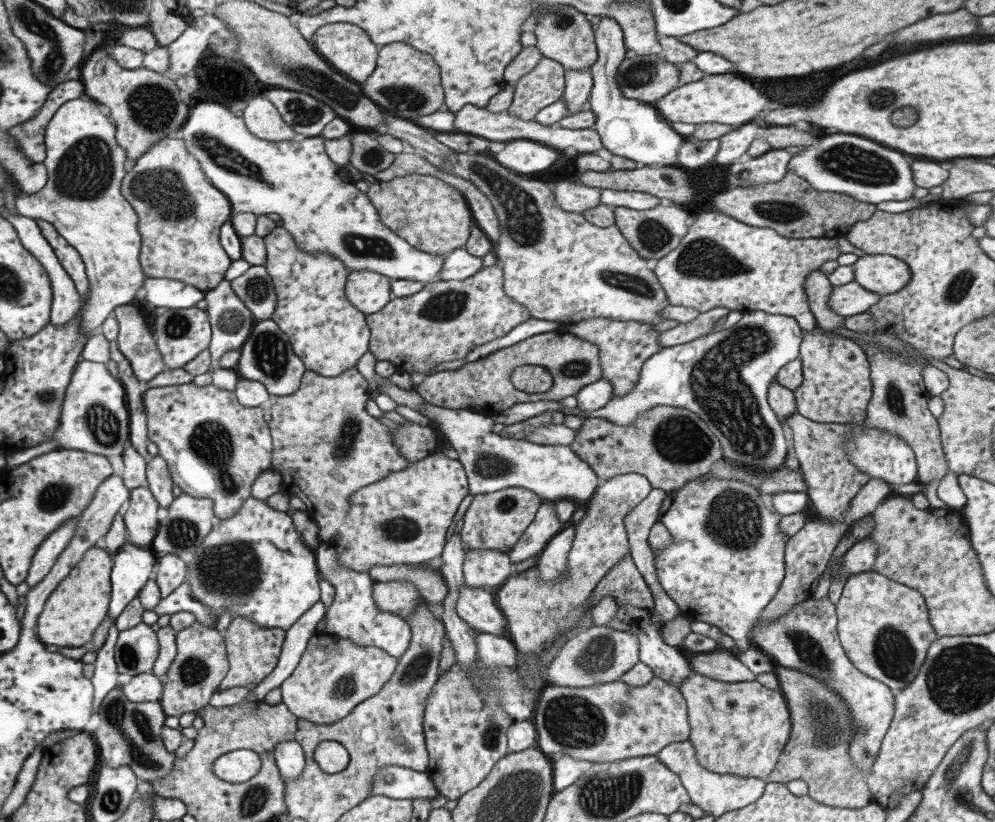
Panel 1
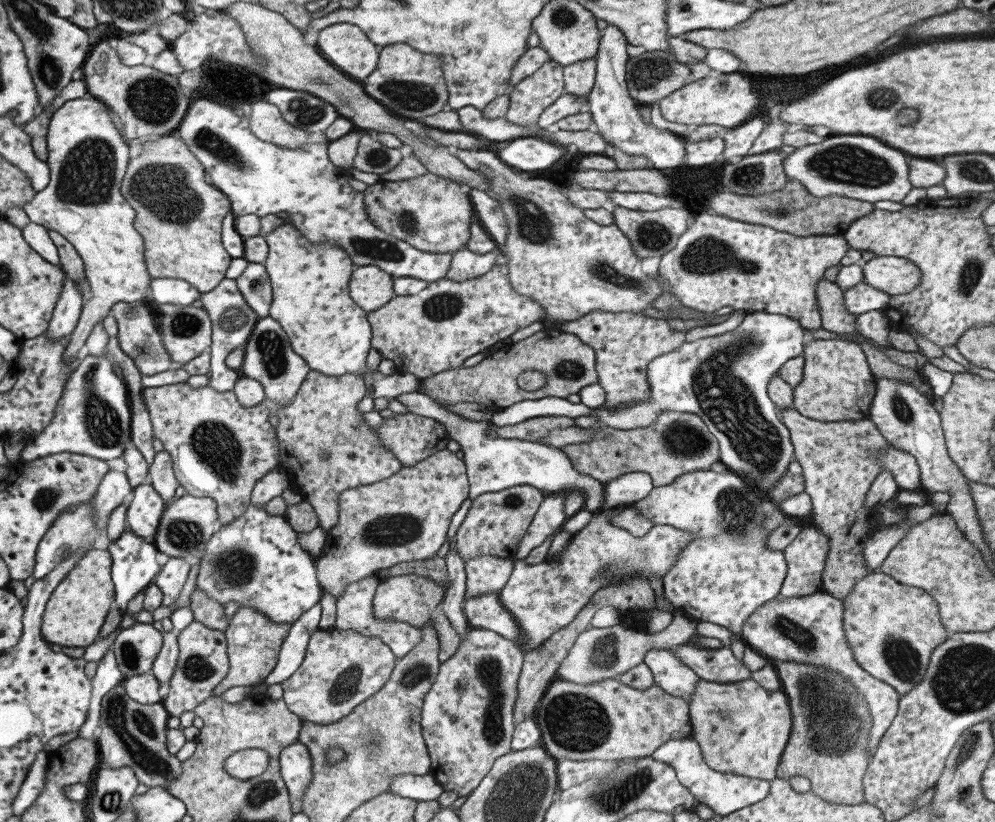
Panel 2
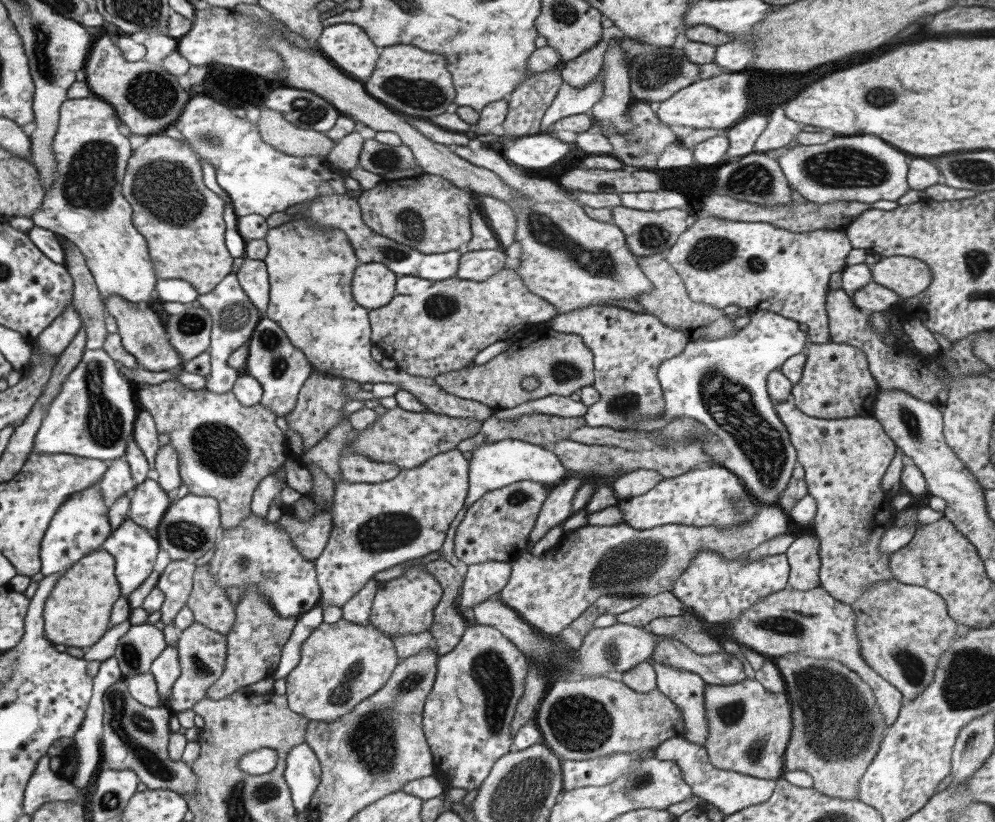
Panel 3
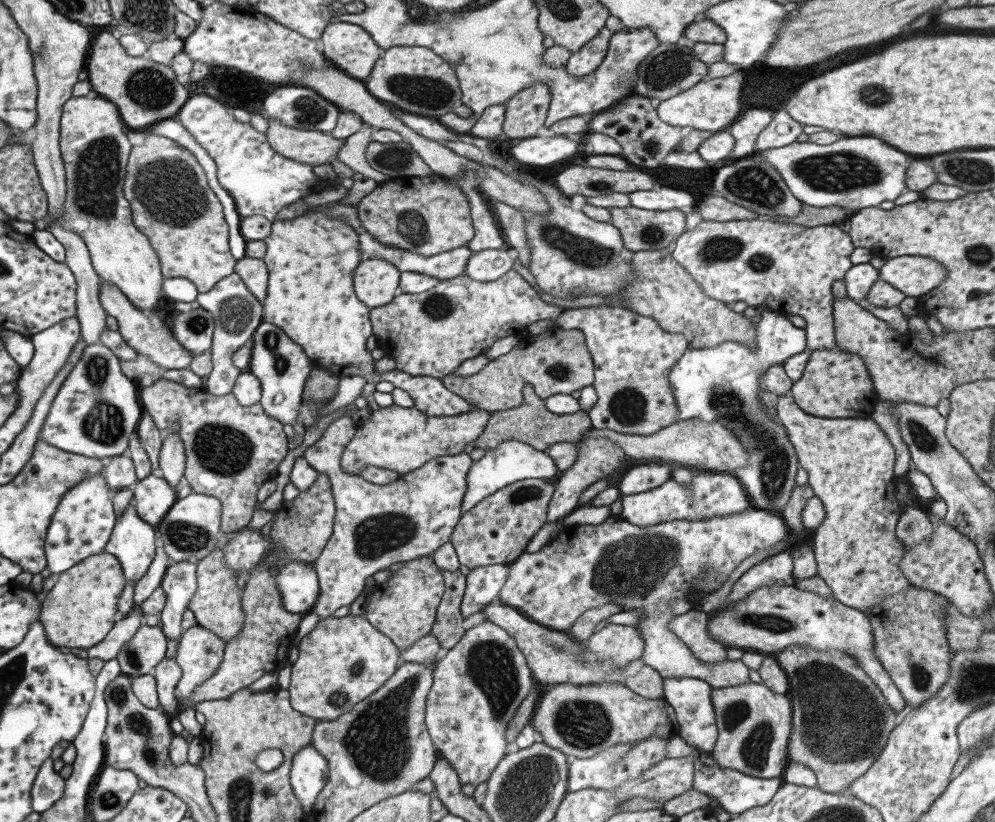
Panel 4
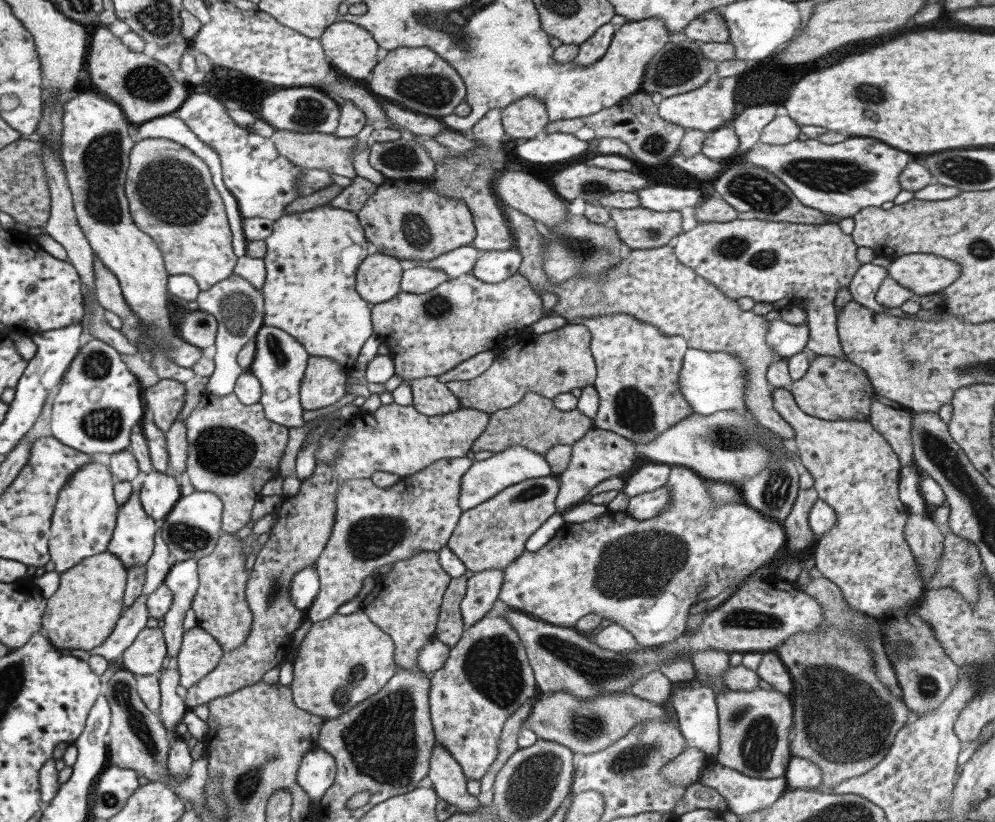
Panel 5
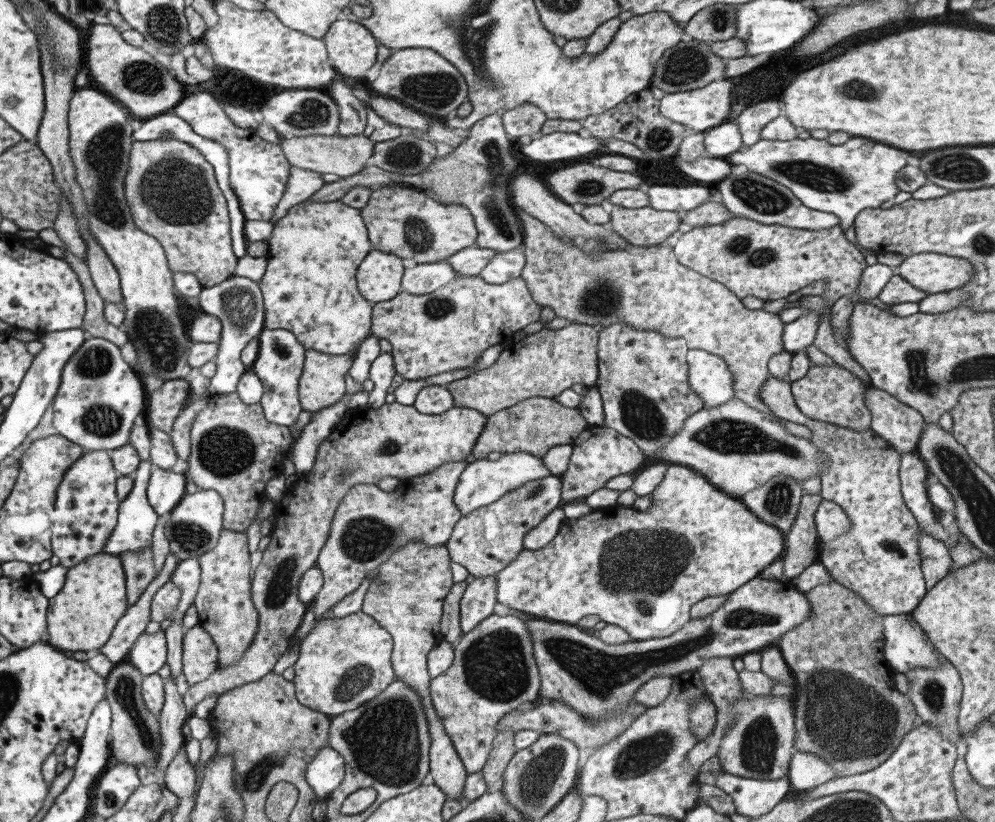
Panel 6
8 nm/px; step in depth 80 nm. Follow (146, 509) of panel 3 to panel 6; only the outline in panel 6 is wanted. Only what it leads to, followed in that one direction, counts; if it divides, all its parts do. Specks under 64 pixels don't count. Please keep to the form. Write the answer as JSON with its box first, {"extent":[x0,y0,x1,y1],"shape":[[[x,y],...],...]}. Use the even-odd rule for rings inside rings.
{"extent":[147,467,185,517],"shape":[[[150,467],[150,477],[147,483],[147,504],[158,517],[173,510],[184,496],[185,475],[159,467]]]}

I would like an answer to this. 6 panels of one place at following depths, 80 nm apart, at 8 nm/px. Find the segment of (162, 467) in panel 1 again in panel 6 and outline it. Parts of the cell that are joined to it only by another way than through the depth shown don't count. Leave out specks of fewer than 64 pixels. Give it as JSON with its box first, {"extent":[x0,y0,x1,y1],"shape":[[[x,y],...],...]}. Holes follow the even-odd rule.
{"extent":[168,391,210,473],"shape":[[[209,391],[203,392],[196,400],[183,407],[173,421],[172,429],[168,433],[176,452],[176,463],[170,468],[173,472],[183,473],[186,470],[187,456],[190,453],[190,428],[195,415],[207,406],[210,395]]]}

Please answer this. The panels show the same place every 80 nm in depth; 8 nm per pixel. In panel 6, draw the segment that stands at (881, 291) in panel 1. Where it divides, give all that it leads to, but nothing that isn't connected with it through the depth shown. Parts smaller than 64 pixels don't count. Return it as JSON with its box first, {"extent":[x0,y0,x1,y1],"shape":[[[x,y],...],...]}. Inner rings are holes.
{"extent":[892,252,974,295],"shape":[[[933,252],[909,255],[892,269],[894,274],[926,295],[959,289],[974,273],[967,260]]]}

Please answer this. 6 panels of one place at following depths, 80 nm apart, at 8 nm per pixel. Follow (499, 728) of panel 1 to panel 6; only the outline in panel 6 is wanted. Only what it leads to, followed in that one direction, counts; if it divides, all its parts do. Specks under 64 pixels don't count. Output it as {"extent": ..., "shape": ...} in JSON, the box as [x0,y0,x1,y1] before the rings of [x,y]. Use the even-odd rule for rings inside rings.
{"extent":[429,613,540,775],"shape":[[[491,613],[467,634],[461,634],[454,643],[454,657],[445,672],[429,681],[431,704],[441,720],[451,746],[465,768],[466,775],[480,772],[487,762],[493,738],[497,736],[497,722],[523,704],[531,704],[537,697],[540,687],[539,671],[532,651],[532,640],[526,621],[521,614],[498,616]]]}

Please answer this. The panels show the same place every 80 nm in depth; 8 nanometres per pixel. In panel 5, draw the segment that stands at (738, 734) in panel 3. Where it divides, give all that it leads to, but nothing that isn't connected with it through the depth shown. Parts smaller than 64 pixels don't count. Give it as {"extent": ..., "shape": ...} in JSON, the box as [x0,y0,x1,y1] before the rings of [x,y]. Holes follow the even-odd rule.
{"extent":[712,689,792,777],"shape":[[[726,689],[715,696],[718,716],[718,751],[712,758],[724,768],[749,777],[783,777],[790,756],[792,704],[787,695],[775,690]]]}

